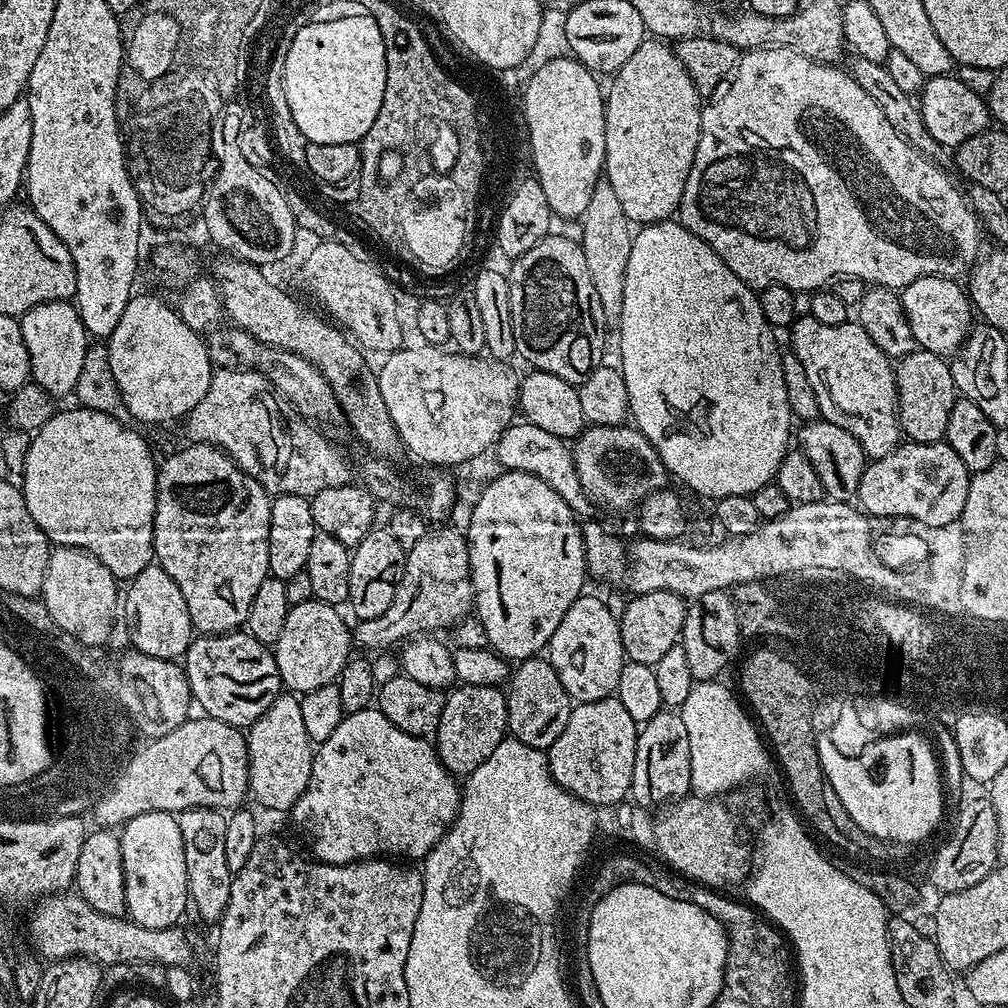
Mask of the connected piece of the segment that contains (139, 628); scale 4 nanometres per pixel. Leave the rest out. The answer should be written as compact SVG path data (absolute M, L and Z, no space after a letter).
M151 563L127 585L128 593L122 596L122 624L128 627L131 647L154 658L179 661L194 639L190 622L190 610L186 610L186 598L178 590L178 582L162 570L158 563Z

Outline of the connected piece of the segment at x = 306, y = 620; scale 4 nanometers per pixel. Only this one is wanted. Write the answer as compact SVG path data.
M315 598L289 607L282 634L278 634L278 642L274 645L280 683L289 693L303 694L339 680L340 671L354 652L350 624L348 628L340 611L337 605Z

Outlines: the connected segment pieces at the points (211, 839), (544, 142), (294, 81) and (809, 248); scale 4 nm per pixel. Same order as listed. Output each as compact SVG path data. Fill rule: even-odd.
M191 808L176 816L182 830L182 854L186 854L188 899L194 912L206 923L215 925L230 902L233 872L226 866L226 822L228 816L219 808Z
M571 55L556 56L537 67L523 85L525 120L528 123L528 142L531 148L531 167L539 180L553 217L583 217L590 206L590 194L602 178L606 154L606 118L604 117L605 89L600 88L597 73L589 70Z
M345 14L299 30L286 54L286 102L307 142L354 144L363 141L378 118L386 90L384 39L367 14Z
M786 47L756 48L752 51L745 51L743 55L741 55L740 60L736 63L736 71L732 73L723 91L715 98L709 99L707 103L703 105L700 114L698 150L696 151L694 162L692 163L690 178L686 178L686 190L682 194L678 220L685 228L689 228L695 236L702 238L702 242L709 244L722 258L722 262L726 262L726 266L730 266L730 270L734 270L734 274L738 274L738 278L742 278L742 282L753 290L759 290L771 284L781 284L797 294L811 294L817 290L823 289L825 286L831 285L833 281L842 276L853 276L859 280L871 282L873 285L881 288L902 290L910 282L914 282L923 276L963 277L981 255L982 247L980 248L980 234L982 236L982 225L980 220L973 214L972 208L968 205L967 195L965 195L961 189L959 192L959 190L952 185L952 180L947 176L948 174L949 173L945 171L945 169L938 167L937 164L933 164L932 161L925 158L918 150L914 150L900 137L898 130L894 130L894 126L890 126L890 122L886 122L886 114L882 114L878 102L874 102L874 98L870 98L870 94L866 94L866 90L862 90L862 86L858 86L858 82L854 82L852 75L845 71L845 69L843 72L840 66L833 66L831 63L820 63L811 60L808 57L804 57L801 53L795 52L794 49Z

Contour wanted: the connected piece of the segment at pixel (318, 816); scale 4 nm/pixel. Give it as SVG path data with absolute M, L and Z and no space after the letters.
M373 706L366 710L347 713L344 720L338 722L338 730L334 730L334 734L330 734L330 738L326 738L326 742L322 742L315 749L310 770L310 782L306 786L302 798L298 798L296 805L291 808L290 816L296 819L297 826L313 840L311 855L321 864L355 864L357 860L373 858L404 858L400 856L409 856L410 859L416 860L412 862L420 862L427 856L429 850L435 848L437 842L447 834L452 823L456 821L461 795L461 785L458 783L457 777L453 776L448 767L440 760L435 743L423 736L406 734L406 730L398 730L398 726L394 726L394 722L390 722L390 718L386 718L386 714L382 714L379 707Z

